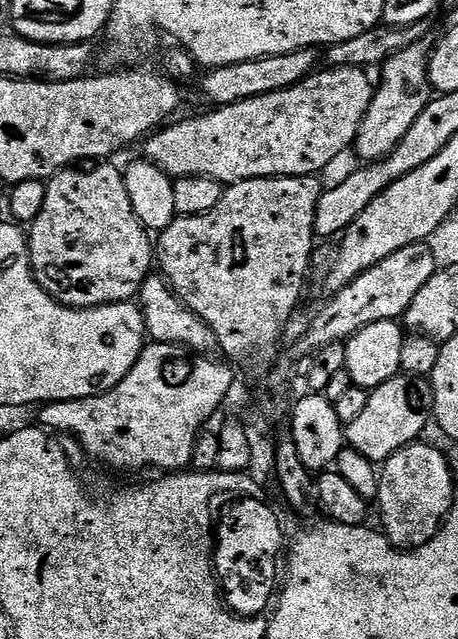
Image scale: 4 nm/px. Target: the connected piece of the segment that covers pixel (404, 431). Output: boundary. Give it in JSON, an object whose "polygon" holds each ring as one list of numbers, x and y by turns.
{"polygon":[[404,373,372,388,359,421,344,428,346,444,373,464,384,464,396,451,422,438,425,426,433,419,433,384,428,378]]}

